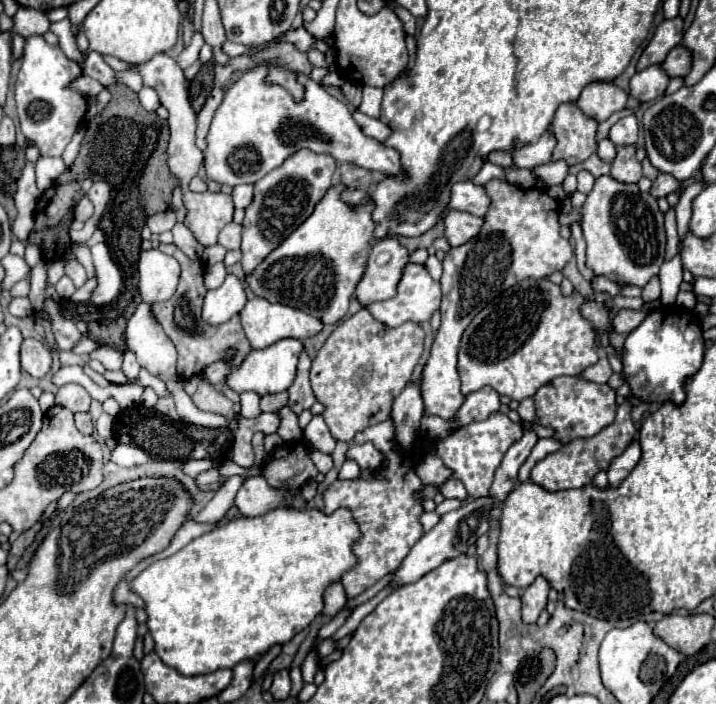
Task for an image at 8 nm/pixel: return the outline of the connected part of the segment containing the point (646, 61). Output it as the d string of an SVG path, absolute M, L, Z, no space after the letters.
M679 16L673 20L663 20L657 26L651 42L643 50L643 58L639 58L637 62L637 70L645 70L647 66L661 64L669 54L669 50L681 44L681 38L683 38L683 20Z

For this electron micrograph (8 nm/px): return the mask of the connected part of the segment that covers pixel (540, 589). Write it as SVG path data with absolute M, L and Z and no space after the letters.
M539 576L529 588L523 590L521 600L523 600L523 622L531 624L537 622L539 614L545 610L547 606L547 594L549 594L549 582Z

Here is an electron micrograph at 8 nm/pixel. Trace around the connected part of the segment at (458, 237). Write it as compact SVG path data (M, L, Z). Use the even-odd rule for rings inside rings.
M449 210L445 216L445 238L451 246L461 246L475 238L483 228L483 218L461 210Z

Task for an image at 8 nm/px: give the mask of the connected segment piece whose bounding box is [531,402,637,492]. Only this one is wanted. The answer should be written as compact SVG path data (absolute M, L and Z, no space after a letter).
M623 402L617 410L613 424L605 426L599 434L595 434L591 438L575 438L575 440L567 442L561 450L557 450L557 452L549 454L547 458L543 458L541 462L537 462L535 468L531 470L531 480L549 492L587 486L599 470L607 470L611 460L621 456L625 452L625 448L633 442L633 436L637 430L633 426L629 412L631 412L631 406L627 402Z

